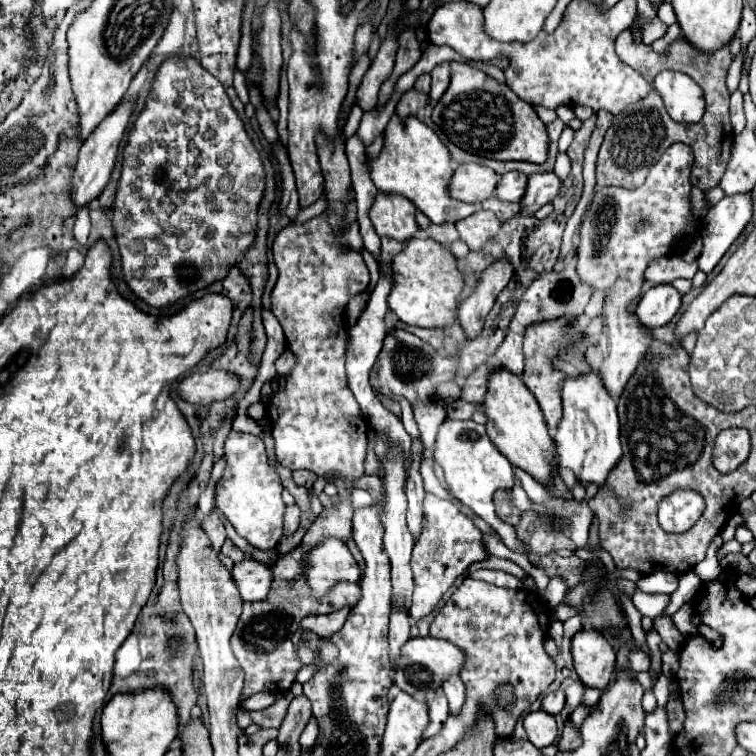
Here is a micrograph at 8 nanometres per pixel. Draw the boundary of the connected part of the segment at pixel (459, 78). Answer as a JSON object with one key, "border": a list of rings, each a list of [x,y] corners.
{"border":[[[451,63],[451,85],[433,109],[433,123],[461,149],[499,161],[545,163],[549,135],[537,111],[519,99],[505,83],[467,65]]]}

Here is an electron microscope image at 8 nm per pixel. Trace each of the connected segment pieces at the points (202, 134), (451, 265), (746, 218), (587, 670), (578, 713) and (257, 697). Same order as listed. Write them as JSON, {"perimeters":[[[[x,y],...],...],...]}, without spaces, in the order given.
{"perimeters":[[[[169,57],[159,67],[155,83],[153,83],[151,93],[145,103],[145,109],[141,111],[141,115],[133,123],[133,129],[129,131],[129,141],[123,151],[123,173],[121,173],[115,203],[113,203],[113,229],[115,229],[117,243],[119,243],[121,259],[123,259],[123,275],[125,275],[127,285],[131,287],[131,291],[135,291],[135,295],[145,299],[151,307],[161,309],[161,307],[175,303],[177,299],[181,299],[185,295],[191,295],[191,293],[211,285],[217,279],[223,279],[227,275],[227,271],[235,263],[239,263],[239,257],[253,243],[255,229],[257,229],[257,205],[261,201],[263,189],[265,189],[265,171],[263,171],[259,153],[253,147],[249,135],[245,133],[245,127],[243,127],[241,119],[237,117],[237,113],[225,93],[225,87],[211,73],[207,73],[193,57]]],[[[413,237],[395,257],[393,269],[395,285],[389,293],[387,305],[403,323],[429,329],[445,329],[455,323],[459,295],[465,287],[465,279],[457,267],[457,259],[449,249],[437,241],[431,241],[429,237]]],[[[753,191],[723,197],[703,219],[703,251],[697,259],[699,269],[709,273],[727,249],[753,219]]],[[[581,629],[571,641],[573,663],[579,679],[587,687],[605,689],[613,677],[617,653],[597,629]]],[[[579,704],[575,711],[571,714],[570,719],[573,725],[579,729],[585,720],[585,718],[590,714],[591,707],[587,707],[583,704]]],[[[255,693],[253,697],[249,697],[249,699],[243,699],[243,701],[239,701],[239,703],[241,703],[241,705],[239,705],[239,709],[245,709],[245,711],[265,709],[265,707],[269,707],[269,705],[271,705],[273,701],[275,701],[273,693]]]]}

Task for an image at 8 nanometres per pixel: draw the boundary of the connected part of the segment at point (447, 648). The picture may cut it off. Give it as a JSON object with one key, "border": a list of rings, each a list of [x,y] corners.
{"border":[[[415,637],[403,645],[403,657],[399,661],[399,669],[395,671],[395,685],[409,695],[423,695],[425,691],[435,691],[443,685],[443,681],[451,675],[461,675],[465,665],[465,655],[451,641],[435,639],[435,637]]]}

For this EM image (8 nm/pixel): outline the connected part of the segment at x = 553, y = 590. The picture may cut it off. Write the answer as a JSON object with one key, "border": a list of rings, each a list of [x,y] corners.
{"border":[[[555,575],[555,577],[551,577],[551,583],[549,583],[543,599],[545,599],[545,603],[553,609],[557,603],[563,601],[565,593],[567,593],[567,581],[565,581],[561,575]]]}

